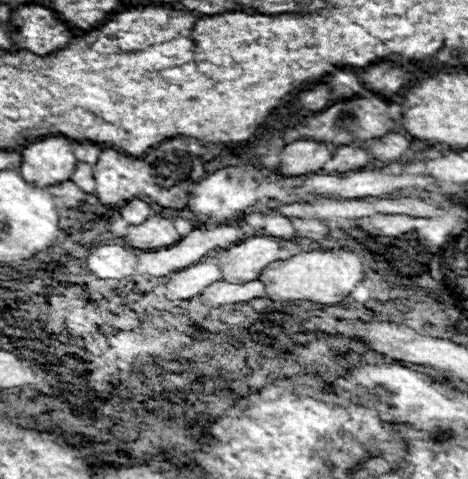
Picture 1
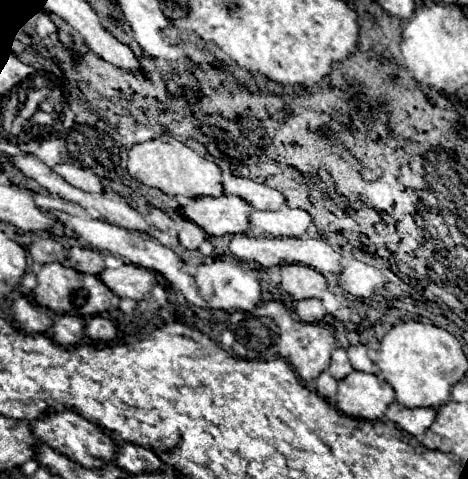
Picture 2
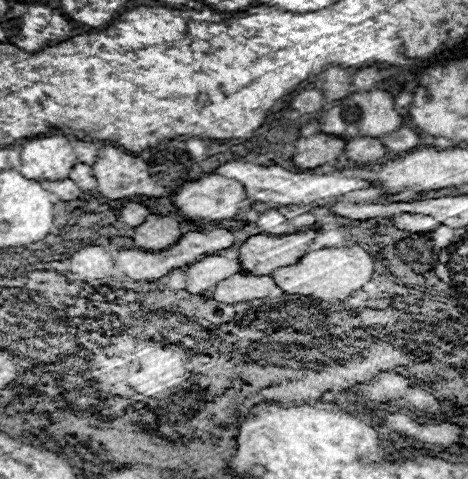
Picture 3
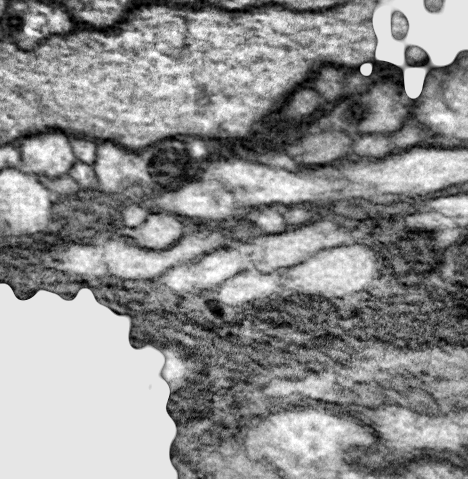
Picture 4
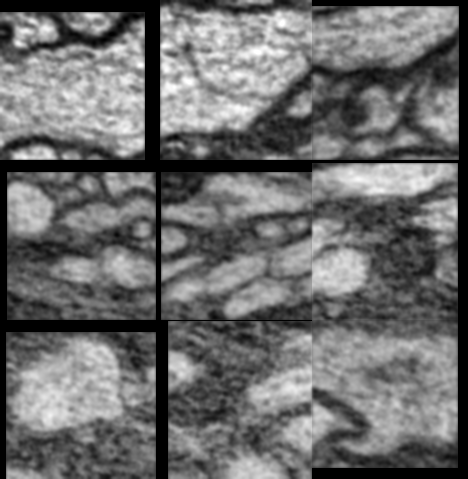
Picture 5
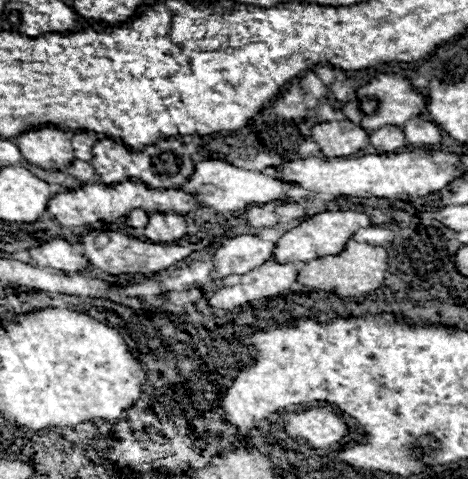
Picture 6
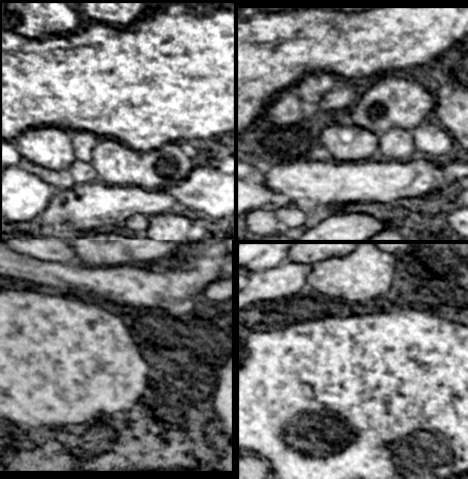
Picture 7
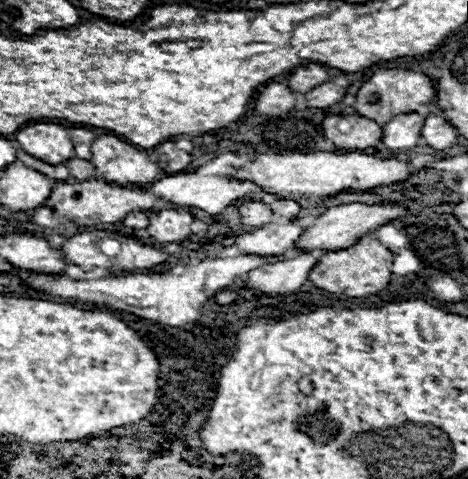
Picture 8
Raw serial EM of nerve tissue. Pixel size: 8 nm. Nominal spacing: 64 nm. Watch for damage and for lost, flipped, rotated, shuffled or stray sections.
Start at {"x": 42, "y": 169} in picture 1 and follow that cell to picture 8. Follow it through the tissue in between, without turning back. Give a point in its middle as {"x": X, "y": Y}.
{"x": 51, "y": 143}

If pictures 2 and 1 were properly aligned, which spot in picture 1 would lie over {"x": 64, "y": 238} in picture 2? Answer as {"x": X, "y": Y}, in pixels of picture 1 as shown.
{"x": 386, "y": 163}

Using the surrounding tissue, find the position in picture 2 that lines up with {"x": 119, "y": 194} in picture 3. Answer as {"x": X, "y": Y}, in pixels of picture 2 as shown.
{"x": 315, "y": 333}

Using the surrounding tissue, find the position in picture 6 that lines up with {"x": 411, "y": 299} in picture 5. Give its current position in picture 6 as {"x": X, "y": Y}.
{"x": 422, "y": 297}

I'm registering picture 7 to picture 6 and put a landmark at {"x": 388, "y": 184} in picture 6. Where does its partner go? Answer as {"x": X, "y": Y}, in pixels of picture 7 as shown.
{"x": 391, "y": 191}

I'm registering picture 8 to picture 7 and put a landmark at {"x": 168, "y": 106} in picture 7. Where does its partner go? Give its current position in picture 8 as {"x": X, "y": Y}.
{"x": 167, "y": 103}

